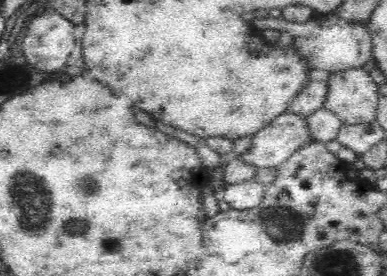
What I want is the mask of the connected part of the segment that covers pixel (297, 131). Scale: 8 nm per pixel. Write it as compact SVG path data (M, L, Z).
M284 112L251 136L251 146L238 159L256 167L276 167L303 142L313 141L308 136L304 116Z

